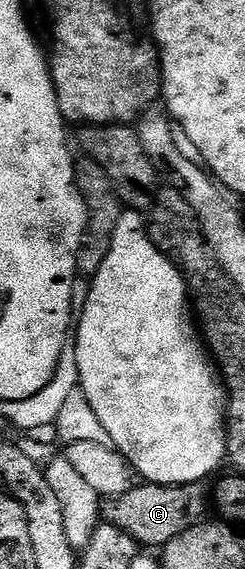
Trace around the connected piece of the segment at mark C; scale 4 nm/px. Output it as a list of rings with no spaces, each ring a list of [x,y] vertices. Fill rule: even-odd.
[[[157,482],[140,485],[130,485],[127,492],[112,499],[104,507],[103,518],[127,532],[142,547],[163,548],[172,538],[206,517],[207,490],[204,490],[201,482],[188,482],[182,486],[160,486]]]

